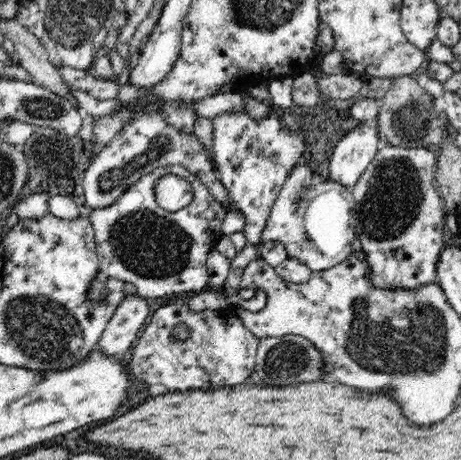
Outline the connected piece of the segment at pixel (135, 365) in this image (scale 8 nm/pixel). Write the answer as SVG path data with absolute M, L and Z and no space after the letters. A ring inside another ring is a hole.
M183 302L162 305L153 312L148 326L136 338L131 360L125 366L131 370L133 379L147 380L149 386L163 384L171 392L197 388L213 390L245 382L255 370L260 338L249 332L239 320L236 310L237 306L232 304L199 312L193 312L190 305ZM179 326L188 330L187 340L175 340L173 331Z

